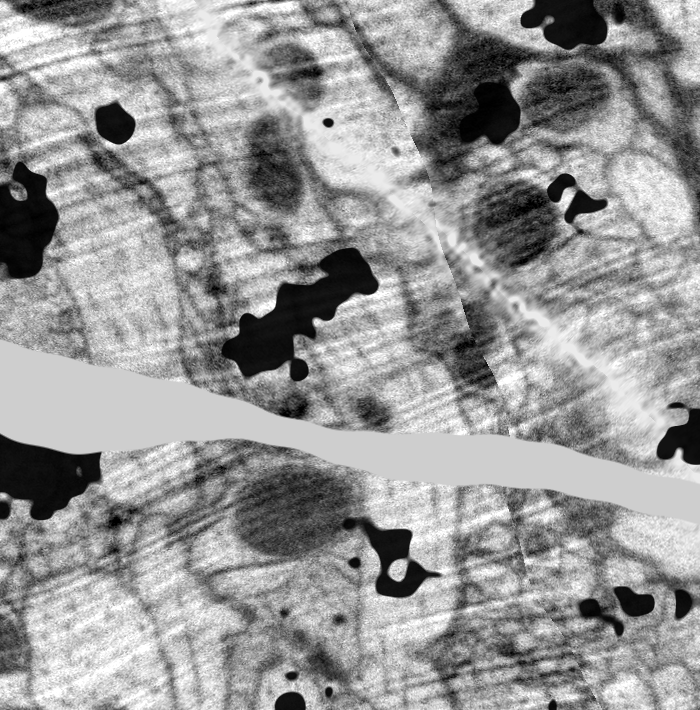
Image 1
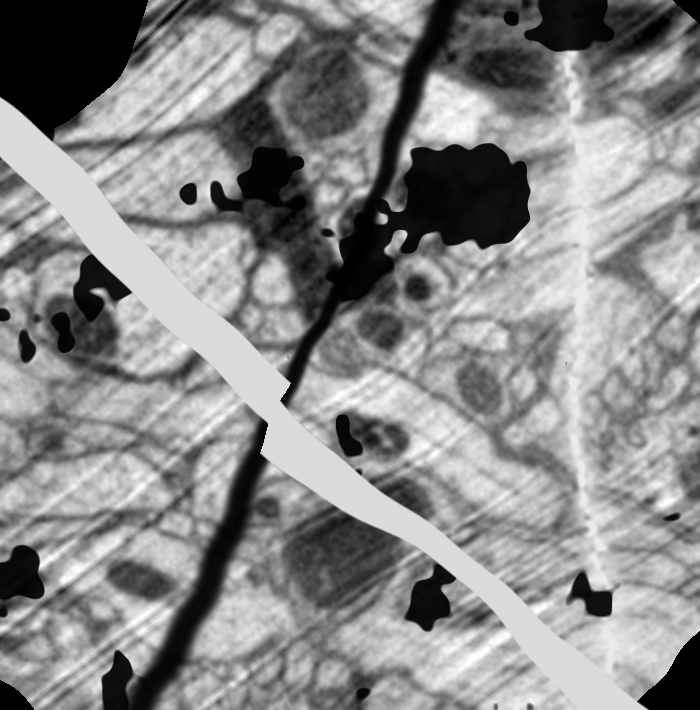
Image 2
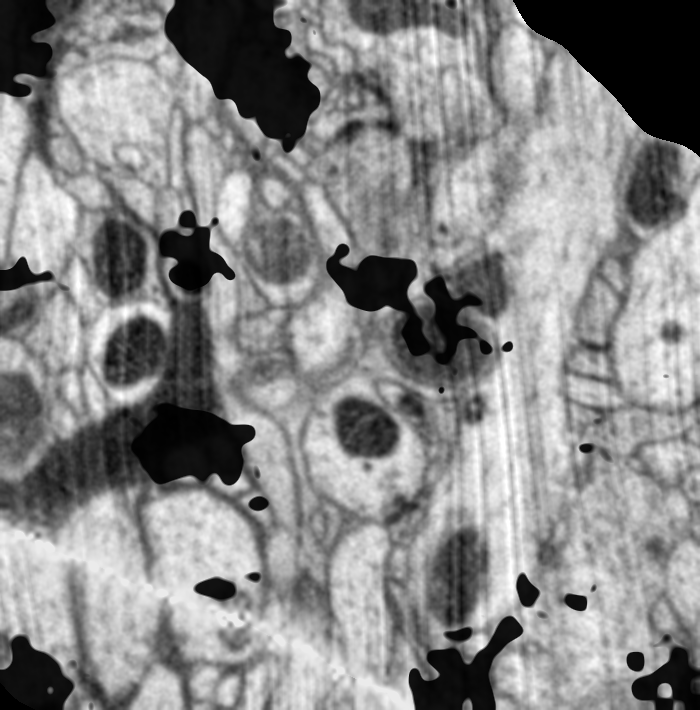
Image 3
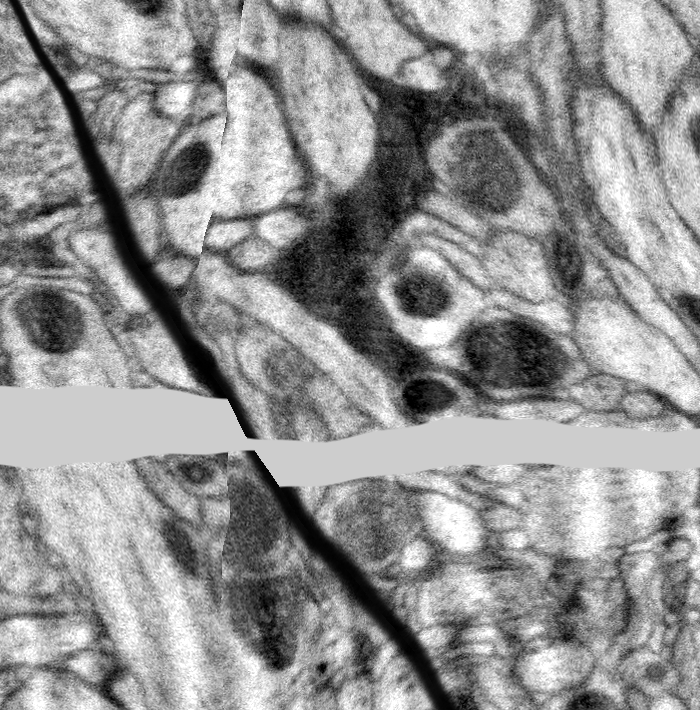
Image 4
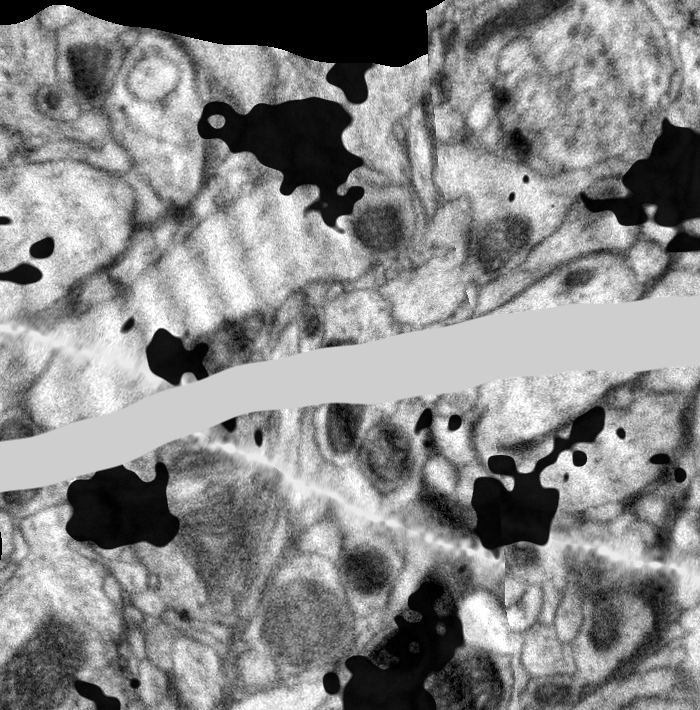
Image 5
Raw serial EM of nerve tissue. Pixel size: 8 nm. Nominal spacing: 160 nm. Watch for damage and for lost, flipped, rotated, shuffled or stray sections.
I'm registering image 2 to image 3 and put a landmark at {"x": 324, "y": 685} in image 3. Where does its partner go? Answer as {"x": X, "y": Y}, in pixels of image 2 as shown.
{"x": 22, "y": 418}

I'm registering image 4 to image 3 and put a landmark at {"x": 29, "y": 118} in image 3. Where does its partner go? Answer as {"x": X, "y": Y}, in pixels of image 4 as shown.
{"x": 697, "y": 401}

